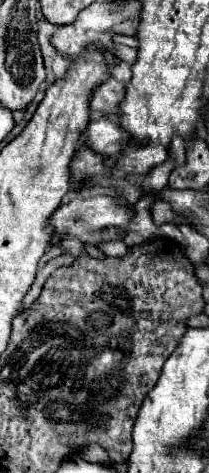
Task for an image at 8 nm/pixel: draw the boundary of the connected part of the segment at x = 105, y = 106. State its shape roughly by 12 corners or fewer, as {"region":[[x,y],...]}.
{"region":[[111,77],[93,91],[91,109],[117,117],[125,83]]}

